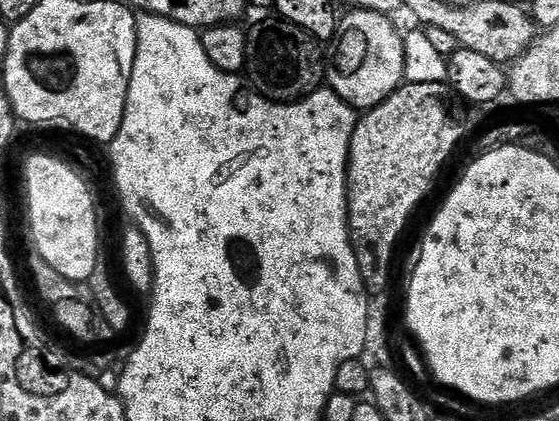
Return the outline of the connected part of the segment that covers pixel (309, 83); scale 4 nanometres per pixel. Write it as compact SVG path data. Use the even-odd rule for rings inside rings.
M281 17L266 19L246 32L246 69L248 83L265 99L292 103L305 99L323 86L328 59L322 56L323 44L309 31Z

